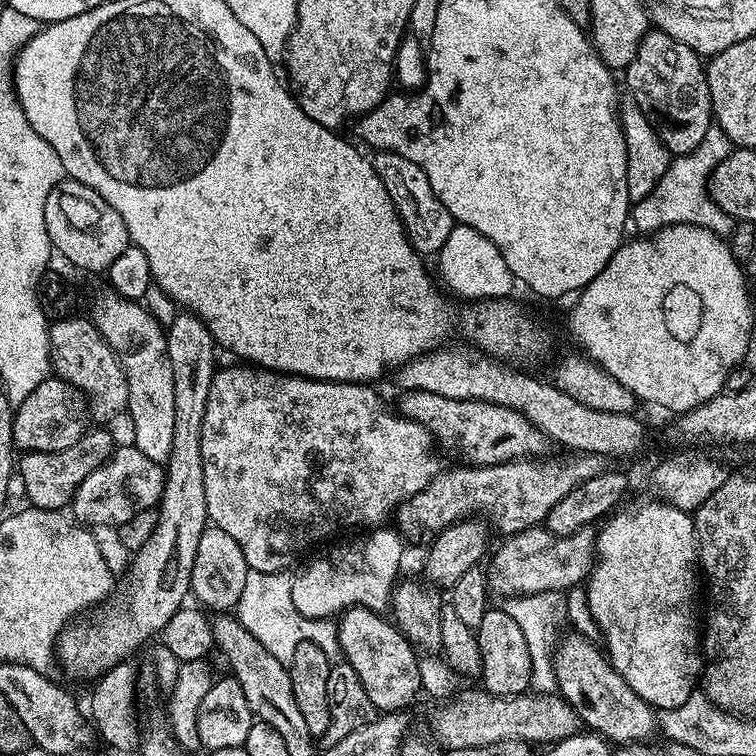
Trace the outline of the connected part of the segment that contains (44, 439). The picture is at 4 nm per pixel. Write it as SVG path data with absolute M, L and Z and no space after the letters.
M49 378L43 380L21 404L15 405L12 417L12 442L24 452L57 452L70 450L74 442L82 439L90 424L88 401L65 380Z

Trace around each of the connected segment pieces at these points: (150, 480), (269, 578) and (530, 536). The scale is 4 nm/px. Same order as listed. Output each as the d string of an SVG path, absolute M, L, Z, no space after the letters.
M135 446L117 447L112 457L105 464L98 466L78 486L70 501L71 515L76 515L75 523L80 526L101 524L104 528L115 529L121 524L130 522L134 514L147 508L155 509L160 503L160 495L164 492L165 469L155 464L142 450Z
M287 571L253 572L246 574L246 586L242 586L242 598L235 606L234 615L251 636L256 638L278 662L287 665L294 658L294 646L298 642L314 642L333 662L341 659L340 643L336 637L336 624L331 619L303 617L294 608L290 598L292 577Z
M537 526L534 528L527 528L524 532L514 532L511 533L507 537L508 540L504 545L501 546L500 549L497 550L496 553L493 551L491 553L492 556L492 565L488 568L488 580L486 579L486 584L489 589L493 593L501 592L501 597L507 598L510 596L521 596L523 594L527 594L530 592L558 592L563 593L565 590L570 589L576 585L583 585L585 581L587 581L588 573L592 571L592 566L594 563L594 553L596 550L596 537L598 535L597 529L592 526L585 526L582 528L577 528L574 534L570 534L569 536L556 536L553 532L549 532L547 527Z

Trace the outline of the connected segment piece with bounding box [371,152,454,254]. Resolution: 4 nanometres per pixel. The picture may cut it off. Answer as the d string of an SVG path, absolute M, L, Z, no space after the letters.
M376 152L371 161L378 178L382 178L382 186L386 186L386 194L390 194L394 202L400 221L404 224L404 233L408 235L408 241L412 243L413 248L421 254L438 253L449 237L454 221L446 206L438 202L434 190L430 190L426 174L422 174L422 170L414 166L410 158L402 158L402 154Z

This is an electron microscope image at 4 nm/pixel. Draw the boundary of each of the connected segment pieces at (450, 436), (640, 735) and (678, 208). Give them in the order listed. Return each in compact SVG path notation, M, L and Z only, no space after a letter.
M411 390L403 393L398 411L400 415L410 420L417 420L419 424L432 435L433 441L445 444L448 448L457 448L465 456L467 463L472 466L481 464L501 464L507 460L523 460L525 458L540 458L550 448L550 441L534 422L530 422L518 410L510 410L506 406L487 404L481 400L459 400L458 398L442 398L442 394L429 392L414 392Z
M570 634L559 641L552 661L559 695L575 710L585 729L599 734L616 746L648 742L657 735L657 709L638 698L595 643L582 635Z
M715 124L710 125L698 146L685 155L673 157L664 176L658 180L644 198L635 201L630 208L631 223L641 233L651 234L666 225L696 225L727 237L732 232L735 220L725 214L708 193L708 181L718 162L729 155L732 143L725 132Z

